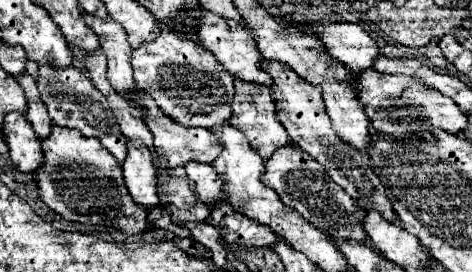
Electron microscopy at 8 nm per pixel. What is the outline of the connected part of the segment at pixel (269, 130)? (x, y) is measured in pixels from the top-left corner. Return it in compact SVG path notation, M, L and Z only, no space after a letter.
M234 80L234 86L236 86L236 94L232 100L232 118L228 120L228 124L248 136L250 146L260 154L260 158L268 160L276 150L294 146L286 128L278 120L276 104L270 96L270 90L260 84L250 84L250 82L242 82L242 80Z

